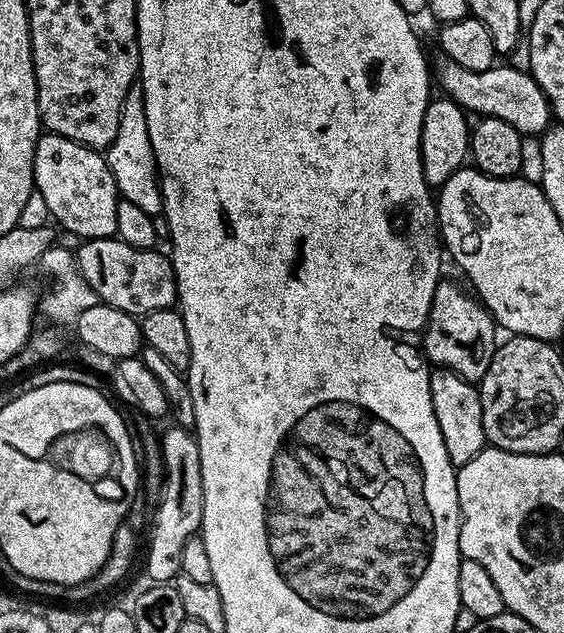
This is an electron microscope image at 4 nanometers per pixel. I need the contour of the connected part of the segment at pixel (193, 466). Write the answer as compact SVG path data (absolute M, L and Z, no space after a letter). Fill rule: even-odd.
M169 425L160 436L165 458L165 487L161 490L157 512L153 515L153 532L149 535L149 556L145 567L154 584L165 585L181 574L183 545L200 532L203 517L203 477L199 461L197 436L192 430Z

